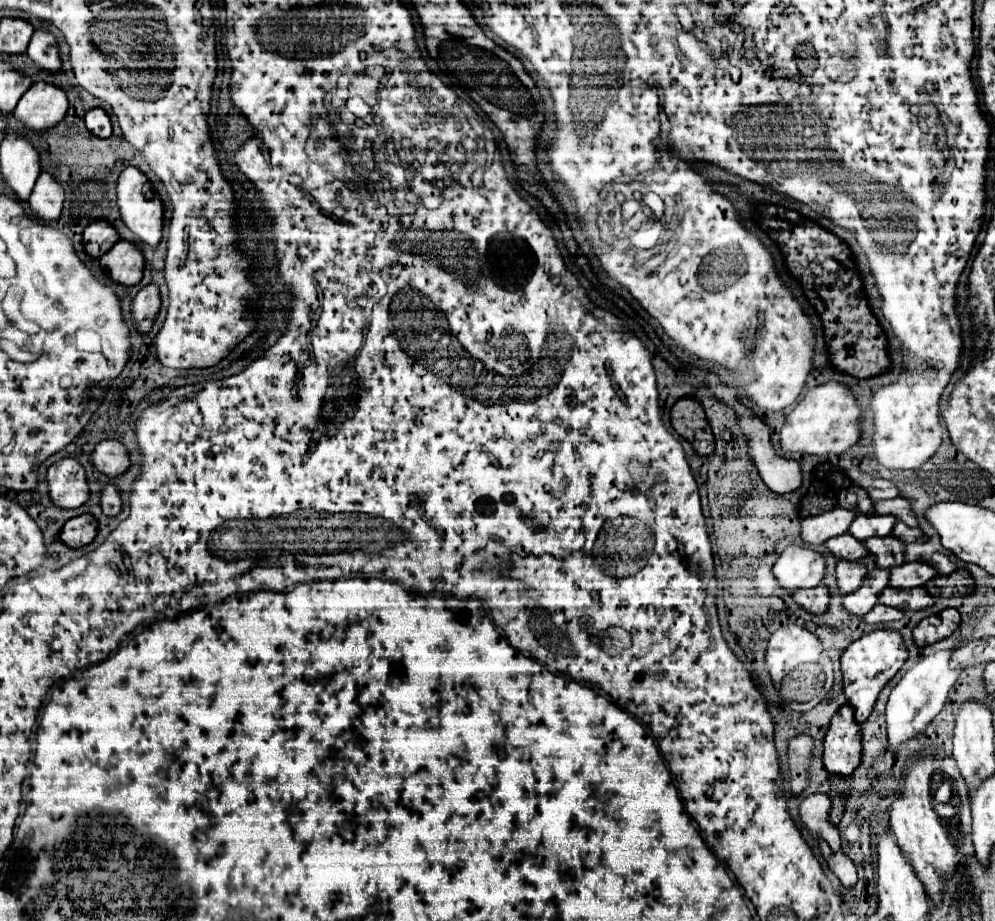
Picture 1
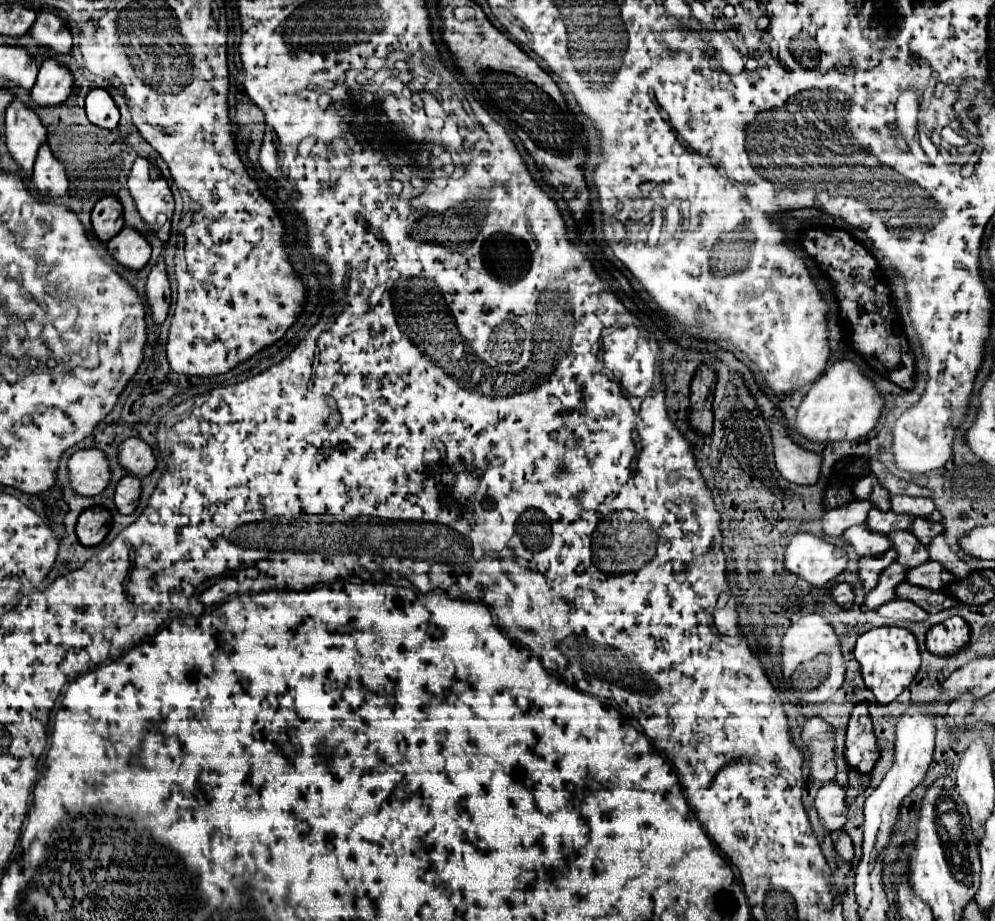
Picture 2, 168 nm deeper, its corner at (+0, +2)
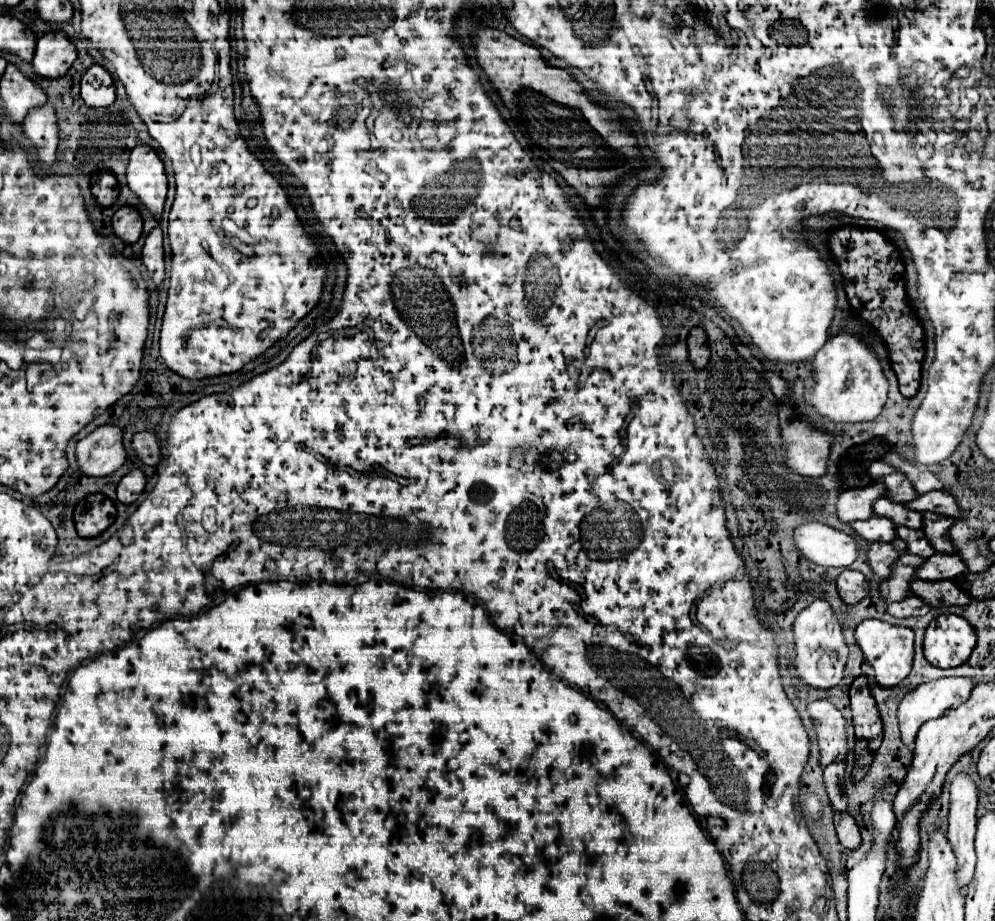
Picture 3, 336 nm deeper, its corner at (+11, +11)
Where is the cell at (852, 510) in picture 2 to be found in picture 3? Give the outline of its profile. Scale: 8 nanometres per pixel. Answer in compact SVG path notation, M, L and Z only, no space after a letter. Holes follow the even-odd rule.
M874 483L868 487L860 487L860 489L846 489L840 499L838 499L838 517L844 523L852 523L852 521L864 521L870 519L872 513L872 505L878 497L882 497L886 493L886 485L884 483Z

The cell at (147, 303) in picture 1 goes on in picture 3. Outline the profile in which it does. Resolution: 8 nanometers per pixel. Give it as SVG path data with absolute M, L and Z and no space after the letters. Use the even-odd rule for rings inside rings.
M154 227L146 237L146 243L142 249L142 263L146 265L154 283L160 285L164 281L164 247L162 247L160 227Z

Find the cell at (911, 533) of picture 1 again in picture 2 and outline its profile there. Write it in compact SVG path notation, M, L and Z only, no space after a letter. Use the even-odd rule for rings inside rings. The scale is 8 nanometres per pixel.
M913 518L911 530L913 530L915 536L921 538L921 542L927 546L933 536L937 536L937 534L943 532L943 526L941 526L939 522L929 522L929 520L923 520L923 518Z

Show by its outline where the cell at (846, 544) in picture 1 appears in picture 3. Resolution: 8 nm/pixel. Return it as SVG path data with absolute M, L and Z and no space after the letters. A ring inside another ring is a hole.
M872 515L868 521L854 521L852 527L860 537L864 537L870 543L874 541L888 543L894 541L896 537L896 525L886 517L878 517L878 515Z

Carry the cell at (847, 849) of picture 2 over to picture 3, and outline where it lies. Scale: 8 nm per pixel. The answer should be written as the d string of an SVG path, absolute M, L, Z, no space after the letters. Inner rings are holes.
M836 811L836 815L834 815L834 825L836 825L838 839L840 839L840 843L842 843L846 849L858 849L858 847L860 847L860 843L862 843L860 827L858 827L858 823L854 821L852 815L848 815L846 811Z

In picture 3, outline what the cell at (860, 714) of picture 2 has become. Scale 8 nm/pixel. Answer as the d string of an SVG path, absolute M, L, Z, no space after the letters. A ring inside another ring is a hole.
M860 675L850 685L850 707L854 713L854 729L858 739L866 739L870 751L878 751L882 743L882 721L876 709L876 699L870 693L868 677Z

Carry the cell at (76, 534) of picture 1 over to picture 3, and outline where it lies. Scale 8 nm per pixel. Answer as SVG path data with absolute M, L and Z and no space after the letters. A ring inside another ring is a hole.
M88 495L74 509L74 523L80 537L98 537L116 519L116 507L106 495Z

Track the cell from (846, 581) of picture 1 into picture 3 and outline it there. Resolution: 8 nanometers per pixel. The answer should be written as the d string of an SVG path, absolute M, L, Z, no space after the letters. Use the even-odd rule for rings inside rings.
M896 537L890 543L872 543L870 551L868 551L872 571L882 579L888 577L888 573L892 573L894 561L896 561L896 557L900 557L900 553L908 553L906 545L900 537Z

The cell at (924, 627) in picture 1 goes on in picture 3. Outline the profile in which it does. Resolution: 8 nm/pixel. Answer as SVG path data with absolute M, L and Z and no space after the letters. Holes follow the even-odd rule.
M940 615L926 629L924 655L934 667L960 667L968 661L976 641L976 631L968 621L958 615Z

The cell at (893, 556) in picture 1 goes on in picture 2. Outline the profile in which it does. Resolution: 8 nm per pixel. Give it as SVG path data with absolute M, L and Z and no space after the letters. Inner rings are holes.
M895 530L895 534L887 534L887 538L893 544L893 550L899 554L899 564L907 568L915 568L929 560L929 554L925 546L907 530Z

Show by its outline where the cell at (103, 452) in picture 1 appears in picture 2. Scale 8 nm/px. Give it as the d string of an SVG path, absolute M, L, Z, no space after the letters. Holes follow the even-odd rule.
M127 438L119 442L117 456L119 456L119 464L123 466L123 470L137 478L151 474L151 470L155 468L153 450L139 438Z

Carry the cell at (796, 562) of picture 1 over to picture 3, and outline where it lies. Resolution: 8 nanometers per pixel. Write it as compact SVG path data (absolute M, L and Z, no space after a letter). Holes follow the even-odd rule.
M806 523L794 531L800 553L824 567L848 567L858 559L858 543L852 535L824 523Z

